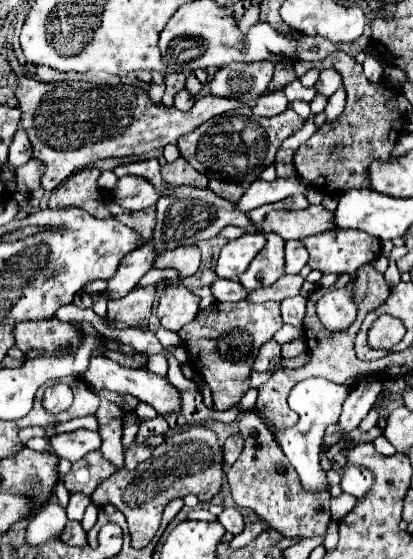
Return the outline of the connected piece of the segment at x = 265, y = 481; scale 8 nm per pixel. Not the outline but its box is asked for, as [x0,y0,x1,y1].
[227,414,331,538]

